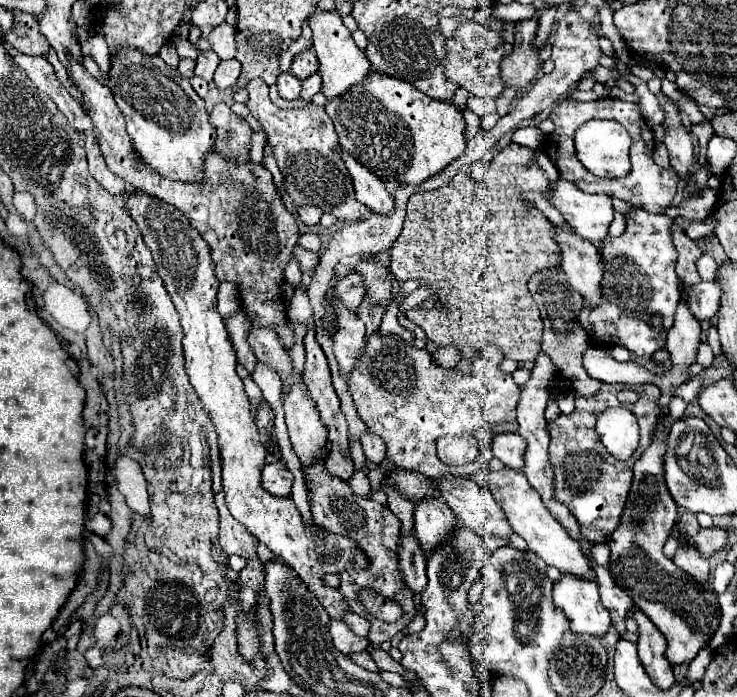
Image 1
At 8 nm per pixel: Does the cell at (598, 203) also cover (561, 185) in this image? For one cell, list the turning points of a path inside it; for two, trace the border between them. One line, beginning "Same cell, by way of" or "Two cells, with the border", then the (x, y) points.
Same cell, by way of (561, 186)

